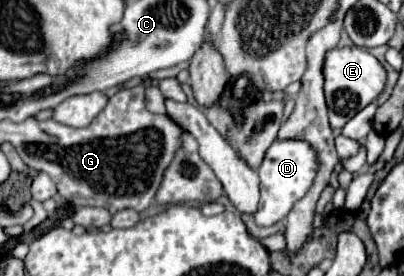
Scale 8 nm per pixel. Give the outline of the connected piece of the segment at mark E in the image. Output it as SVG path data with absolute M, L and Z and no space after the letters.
M343 47L331 49L325 59L325 97L329 107L329 123L333 129L341 129L355 113L365 109L369 103L377 101L387 83L385 67L363 47Z

